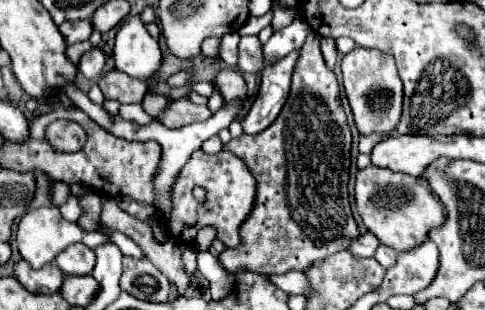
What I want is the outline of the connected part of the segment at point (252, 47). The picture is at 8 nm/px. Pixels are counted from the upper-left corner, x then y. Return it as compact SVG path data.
M244 35L240 39L240 59L238 69L244 73L258 73L264 67L262 45L256 35Z

